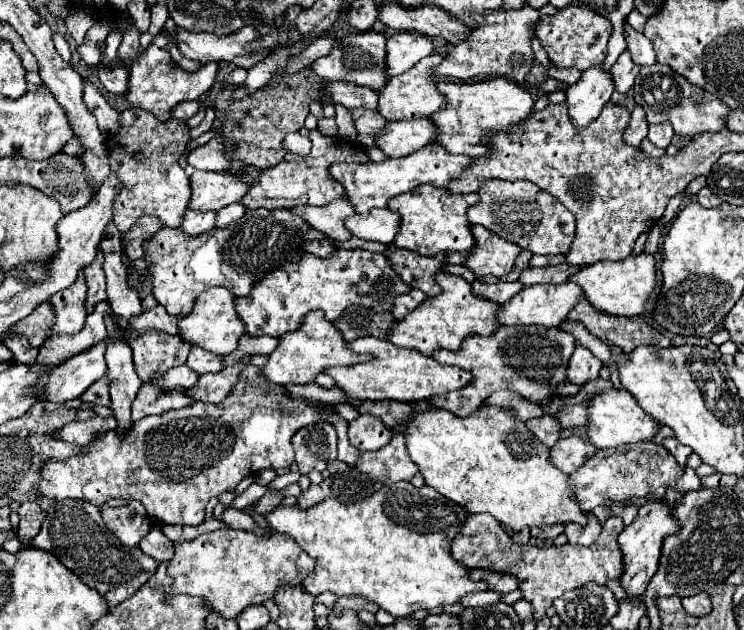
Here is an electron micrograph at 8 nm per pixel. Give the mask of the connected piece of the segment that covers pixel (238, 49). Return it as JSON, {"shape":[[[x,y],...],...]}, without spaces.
{"shape":[[[244,25],[244,29],[240,29],[240,33],[232,33],[232,37],[216,37],[214,33],[192,33],[180,27],[176,29],[176,45],[184,57],[200,63],[228,61],[244,69],[250,69],[268,55],[264,51],[256,51],[254,55],[248,55],[244,51],[244,45],[258,37],[260,35],[252,25]]]}

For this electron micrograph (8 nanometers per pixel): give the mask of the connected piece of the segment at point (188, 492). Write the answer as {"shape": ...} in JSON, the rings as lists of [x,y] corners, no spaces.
{"shape":[[[246,365],[232,393],[218,405],[190,403],[182,409],[170,409],[162,415],[148,415],[132,425],[132,433],[128,433],[128,437],[116,437],[116,431],[108,431],[96,443],[86,447],[82,455],[70,457],[70,461],[46,461],[42,467],[38,495],[52,501],[84,499],[98,507],[112,497],[136,499],[146,507],[148,517],[156,517],[160,523],[200,525],[206,515],[206,503],[224,491],[234,491],[236,485],[248,477],[248,471],[258,473],[262,469],[280,469],[292,465],[292,435],[302,427],[322,421],[312,405],[314,403],[310,401],[288,397],[284,387],[264,381],[258,367]]]}

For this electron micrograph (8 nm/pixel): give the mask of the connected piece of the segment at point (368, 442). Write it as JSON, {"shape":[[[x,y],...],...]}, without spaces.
{"shape":[[[360,415],[348,423],[348,441],[358,451],[376,451],[388,445],[392,433],[390,429],[372,415]]]}

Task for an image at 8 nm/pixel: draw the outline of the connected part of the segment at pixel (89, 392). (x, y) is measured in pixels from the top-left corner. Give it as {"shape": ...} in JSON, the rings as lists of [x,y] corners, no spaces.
{"shape":[[[102,377],[100,381],[96,381],[96,385],[92,385],[92,389],[86,389],[82,393],[82,401],[90,401],[94,405],[104,405],[104,407],[110,407],[110,395],[108,395],[108,377]]]}

